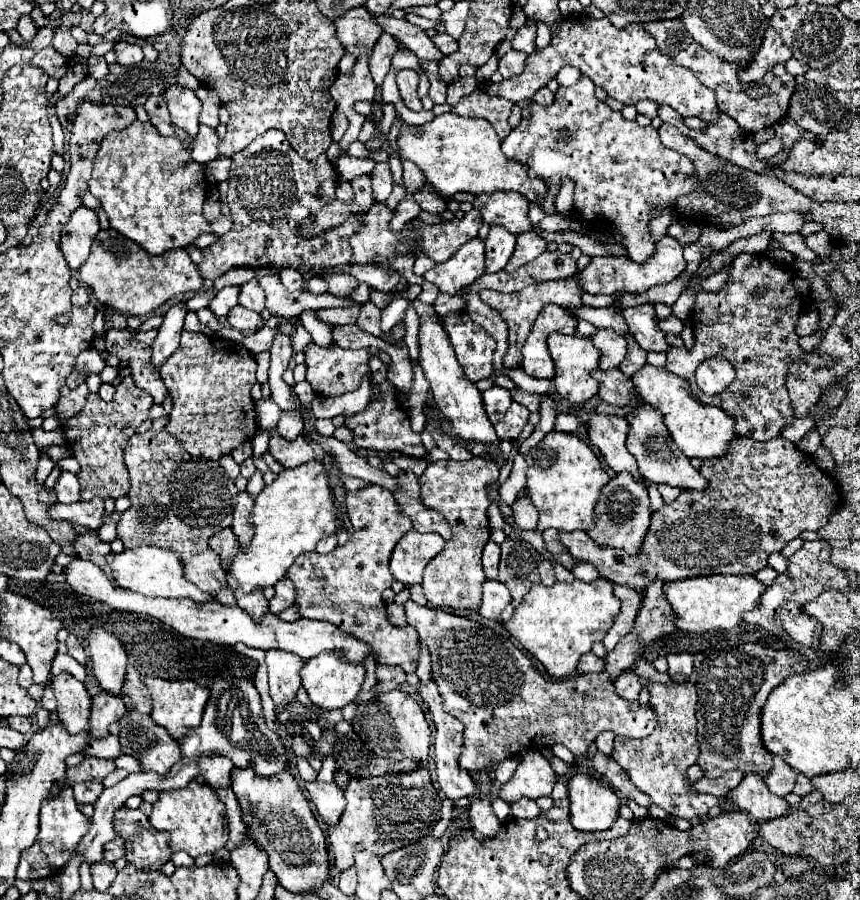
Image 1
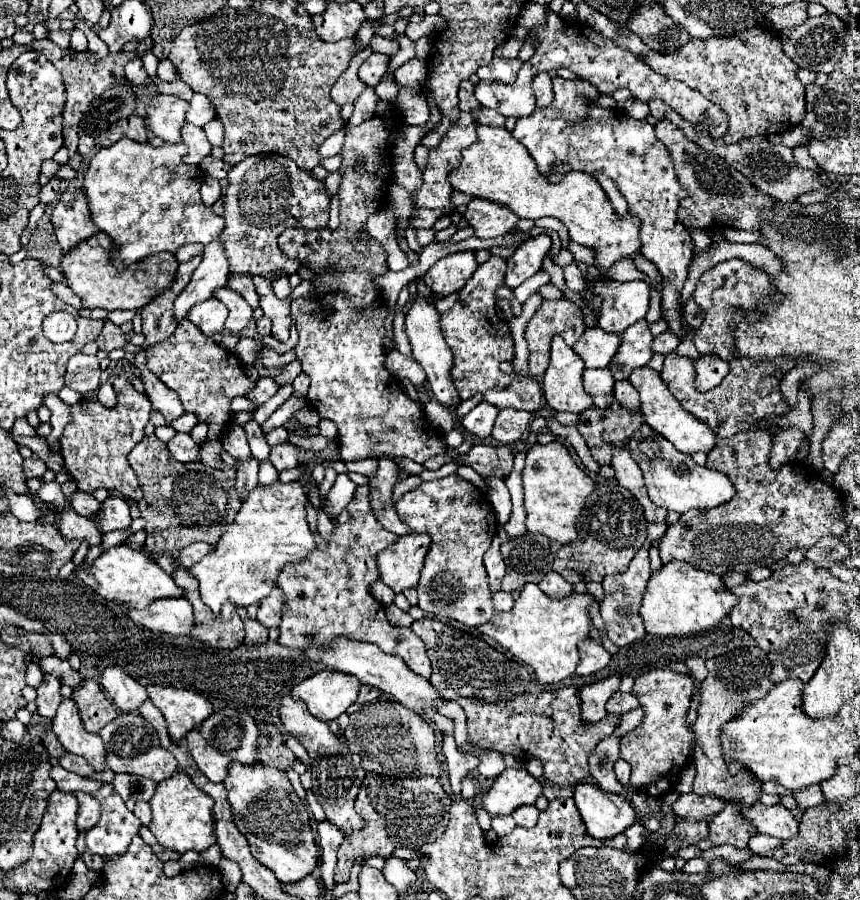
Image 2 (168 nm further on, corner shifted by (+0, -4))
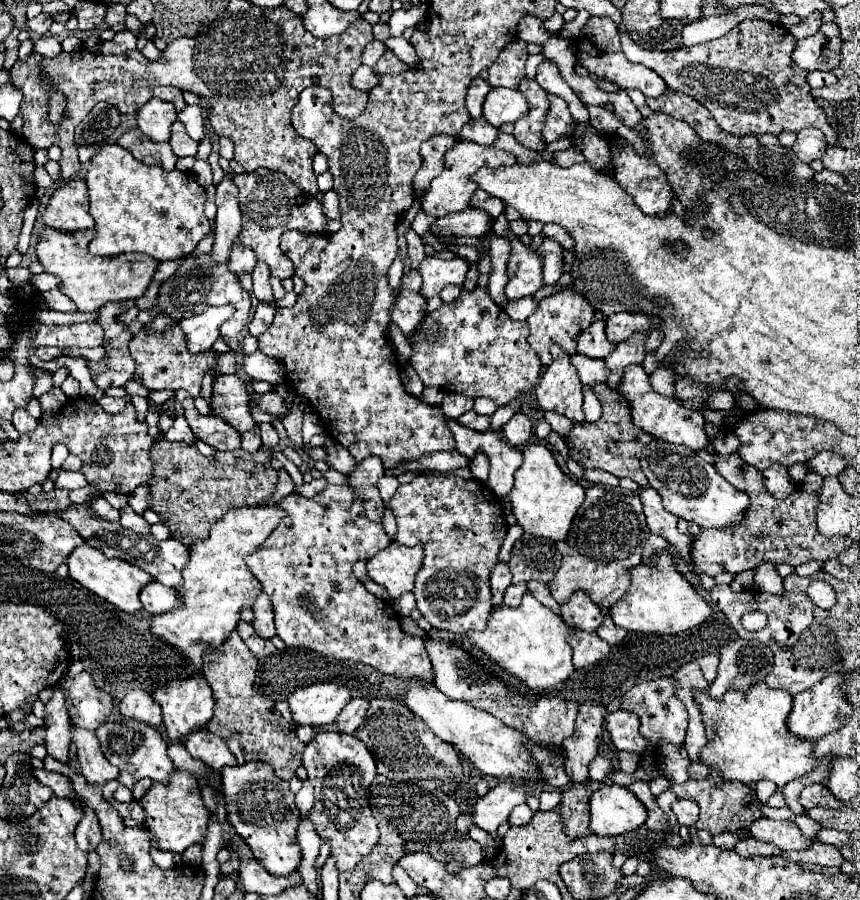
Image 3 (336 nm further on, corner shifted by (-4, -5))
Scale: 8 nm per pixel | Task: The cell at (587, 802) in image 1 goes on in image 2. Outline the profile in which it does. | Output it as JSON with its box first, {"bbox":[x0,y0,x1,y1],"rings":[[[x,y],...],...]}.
{"bbox":[574,783,634,839],"rings":[[[580,783],[574,789],[574,803],[586,825],[586,831],[594,839],[610,839],[634,823],[632,805],[616,795],[606,793],[594,783]]]}

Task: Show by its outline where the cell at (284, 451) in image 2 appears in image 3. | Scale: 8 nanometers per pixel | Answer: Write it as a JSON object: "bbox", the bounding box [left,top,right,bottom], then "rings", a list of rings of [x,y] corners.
{"bbox":[262,468,294,506],"rings":[[[282,468],[282,470],[278,470],[278,482],[276,482],[274,494],[272,494],[268,500],[262,500],[262,504],[264,504],[264,506],[276,504],[276,502],[280,502],[280,498],[284,498],[284,496],[292,494],[292,490],[294,490],[294,482],[292,482],[290,474]]]}

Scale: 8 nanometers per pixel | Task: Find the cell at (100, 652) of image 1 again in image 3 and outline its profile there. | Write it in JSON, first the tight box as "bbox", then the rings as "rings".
{"bbox":[118,690,162,728],"rings":[[[144,690],[128,692],[122,698],[122,702],[118,704],[118,710],[122,716],[134,718],[134,720],[144,722],[144,724],[154,726],[154,728],[158,728],[162,724],[160,704],[156,704],[156,700],[150,694],[146,694]]]}

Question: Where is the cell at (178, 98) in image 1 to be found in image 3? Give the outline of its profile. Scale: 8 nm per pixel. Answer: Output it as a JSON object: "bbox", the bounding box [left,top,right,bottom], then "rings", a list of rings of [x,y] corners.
{"bbox":[138,98,176,142],"rings":[[[152,98],[138,110],[138,130],[148,136],[152,142],[166,142],[170,138],[170,126],[176,120],[172,104]]]}

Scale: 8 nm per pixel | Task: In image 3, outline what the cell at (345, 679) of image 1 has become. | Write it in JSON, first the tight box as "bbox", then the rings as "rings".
{"bbox":[288,682,350,726],"rings":[[[322,682],[296,690],[288,698],[290,714],[298,726],[324,726],[336,720],[350,700],[350,690],[336,682]]]}

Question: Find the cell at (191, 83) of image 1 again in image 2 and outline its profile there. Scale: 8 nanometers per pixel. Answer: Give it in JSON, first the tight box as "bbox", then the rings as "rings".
{"bbox":[158,59,180,83],"rings":[[[164,59],[164,61],[158,63],[158,77],[166,83],[174,83],[174,81],[180,79],[180,75],[178,75],[174,63],[170,63],[170,59]]]}

